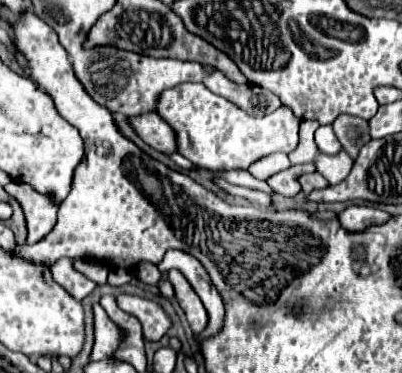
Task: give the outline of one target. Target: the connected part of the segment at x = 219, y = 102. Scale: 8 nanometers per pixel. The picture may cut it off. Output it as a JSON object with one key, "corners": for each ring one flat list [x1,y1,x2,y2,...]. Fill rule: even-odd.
{"corners":[[182,83,166,89,158,97,156,113,174,129,178,153,194,165,212,171,248,169,254,161,266,155,290,153,298,147,300,119,294,117,288,107,280,107,264,117,252,117,228,99,214,95,202,83]]}

